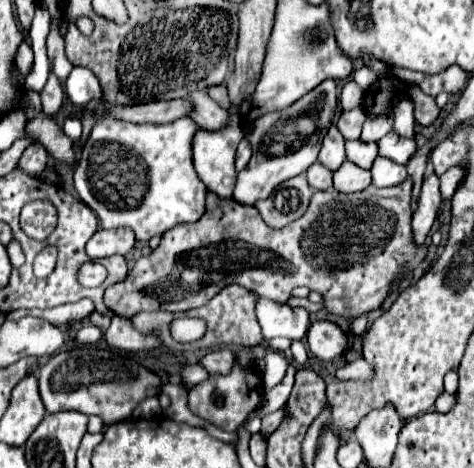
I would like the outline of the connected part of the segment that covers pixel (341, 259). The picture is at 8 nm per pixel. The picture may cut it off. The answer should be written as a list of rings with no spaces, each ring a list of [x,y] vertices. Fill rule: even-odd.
[[[404,180],[402,184],[398,186],[392,186],[392,188],[376,188],[376,186],[368,186],[366,190],[362,192],[354,192],[354,194],[342,194],[334,188],[330,190],[324,190],[324,192],[314,192],[312,196],[312,202],[306,210],[306,214],[302,218],[298,218],[296,222],[290,222],[288,226],[280,228],[280,230],[274,230],[270,226],[266,226],[266,222],[262,220],[260,212],[254,208],[254,206],[242,206],[238,202],[234,202],[232,198],[218,198],[214,192],[208,192],[206,194],[206,212],[200,220],[192,222],[192,224],[178,224],[174,228],[170,228],[164,236],[162,236],[162,242],[156,250],[152,250],[152,254],[140,258],[132,272],[128,274],[126,280],[114,284],[114,286],[108,286],[106,288],[106,294],[104,294],[104,304],[116,314],[116,316],[124,316],[124,318],[132,318],[134,314],[138,312],[154,312],[154,310],[168,310],[168,312],[186,312],[186,310],[192,310],[192,308],[198,308],[198,306],[204,306],[206,302],[210,302],[224,286],[228,286],[230,282],[234,284],[240,284],[240,286],[246,286],[248,290],[254,290],[254,294],[262,296],[262,298],[268,298],[268,300],[274,300],[278,304],[286,304],[288,302],[288,296],[292,292],[292,288],[296,286],[308,286],[310,290],[318,292],[324,296],[324,306],[328,312],[336,314],[336,316],[344,316],[344,318],[358,318],[362,314],[368,314],[368,312],[374,312],[374,310],[380,310],[384,300],[388,298],[390,294],[390,288],[394,284],[394,280],[400,278],[400,274],[404,272],[406,276],[412,274],[412,270],[416,270],[420,266],[420,262],[426,258],[426,246],[416,246],[414,238],[410,238],[410,180]]]

